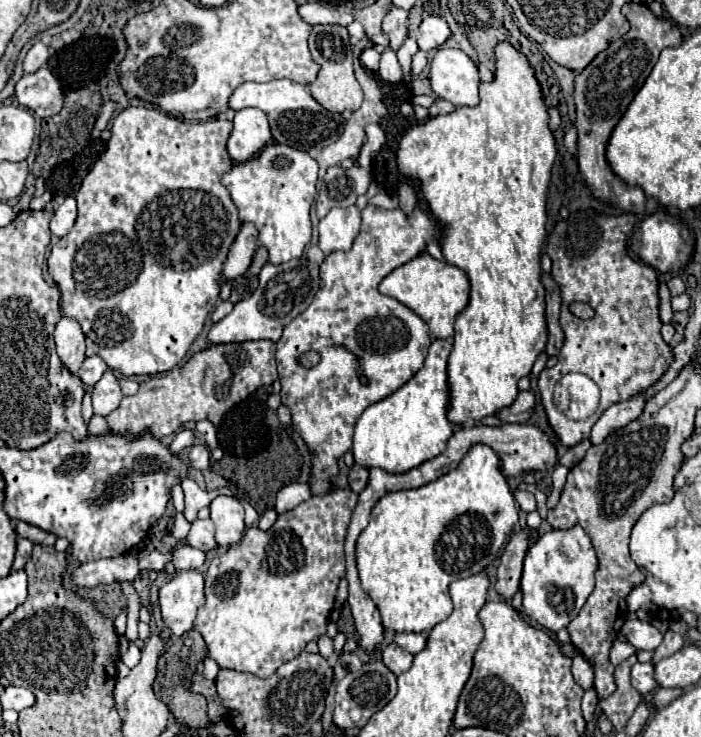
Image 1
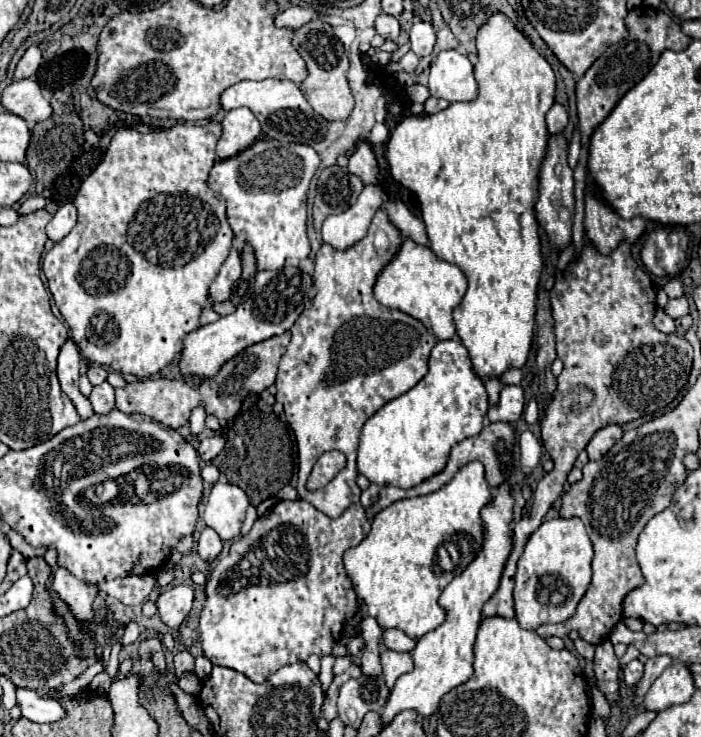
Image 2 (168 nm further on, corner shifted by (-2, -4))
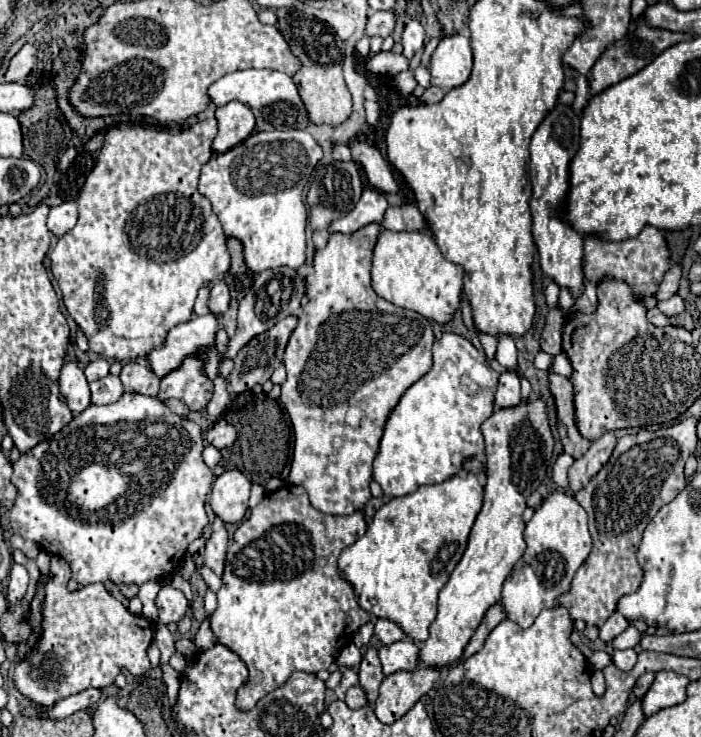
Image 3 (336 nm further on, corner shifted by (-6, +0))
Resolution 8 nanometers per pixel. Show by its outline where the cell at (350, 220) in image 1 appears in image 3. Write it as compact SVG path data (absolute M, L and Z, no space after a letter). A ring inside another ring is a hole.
M365 189L359 203L345 217L331 221L329 233L355 233L369 223L381 223L383 213L389 207L385 195L377 189Z

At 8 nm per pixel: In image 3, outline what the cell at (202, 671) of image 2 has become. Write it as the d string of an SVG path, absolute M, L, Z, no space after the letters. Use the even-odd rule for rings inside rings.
M207 619L201 623L201 627L199 627L197 635L195 635L195 645L197 645L199 653L207 651L207 649L211 649L215 645L215 637L213 637L213 633L209 629L209 621Z

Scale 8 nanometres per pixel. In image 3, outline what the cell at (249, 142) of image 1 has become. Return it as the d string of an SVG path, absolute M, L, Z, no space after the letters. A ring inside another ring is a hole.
M231 101L229 105L217 107L215 117L219 121L219 133L213 141L215 153L225 153L237 143L247 139L255 129L255 117L247 105L241 101Z

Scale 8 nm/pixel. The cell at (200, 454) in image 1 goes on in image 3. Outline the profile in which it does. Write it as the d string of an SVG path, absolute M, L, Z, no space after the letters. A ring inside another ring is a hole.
M219 419L209 431L207 431L207 443L217 447L217 449L225 449L225 447L231 447L237 439L237 431L225 421L225 419Z

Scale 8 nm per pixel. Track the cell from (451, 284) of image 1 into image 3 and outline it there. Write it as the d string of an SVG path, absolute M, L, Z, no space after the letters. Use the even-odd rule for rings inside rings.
M383 229L377 239L371 269L375 293L397 307L417 311L439 325L451 323L453 315L461 309L463 275L463 267L447 261L427 233L397 233Z

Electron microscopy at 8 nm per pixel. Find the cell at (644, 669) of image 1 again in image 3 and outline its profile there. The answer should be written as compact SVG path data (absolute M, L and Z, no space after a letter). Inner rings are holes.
M625 649L625 651L615 651L613 653L613 663L621 669L621 671L631 671L637 663L637 653L633 649Z

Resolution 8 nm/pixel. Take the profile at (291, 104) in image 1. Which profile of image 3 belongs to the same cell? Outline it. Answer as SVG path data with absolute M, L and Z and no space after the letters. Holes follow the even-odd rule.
M247 69L247 71L235 71L219 81L215 81L209 87L209 97L215 105L227 105L229 101L241 101L251 107L257 129L259 131L287 131L287 129L307 129L311 125L307 109L299 97L299 89L293 83L293 77L281 73L281 71L269 71L269 69Z

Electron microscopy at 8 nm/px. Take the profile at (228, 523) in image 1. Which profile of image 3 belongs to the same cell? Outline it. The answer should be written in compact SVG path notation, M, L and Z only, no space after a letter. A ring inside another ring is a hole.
M225 471L213 481L209 505L225 523L241 523L249 509L251 483L241 471Z

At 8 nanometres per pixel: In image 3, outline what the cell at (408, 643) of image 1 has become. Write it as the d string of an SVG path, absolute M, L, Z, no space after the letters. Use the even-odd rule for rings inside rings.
M377 619L377 623L375 623L375 635L385 645L391 645L395 641L403 641L407 637L405 631L397 623L387 621L387 619Z

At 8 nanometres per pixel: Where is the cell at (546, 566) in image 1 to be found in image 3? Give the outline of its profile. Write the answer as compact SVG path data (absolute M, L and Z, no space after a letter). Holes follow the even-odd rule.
M555 491L527 523L525 543L525 555L515 563L511 575L505 579L501 597L507 617L523 629L531 627L541 611L559 607L557 599L569 591L573 575L589 557L591 535L587 529L585 509L573 497Z

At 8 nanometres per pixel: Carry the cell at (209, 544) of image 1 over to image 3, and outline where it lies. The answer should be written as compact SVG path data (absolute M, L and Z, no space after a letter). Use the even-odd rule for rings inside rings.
M215 519L211 525L211 535L205 545L205 565L213 569L217 575L223 573L225 553L227 553L227 531L225 531L223 521Z

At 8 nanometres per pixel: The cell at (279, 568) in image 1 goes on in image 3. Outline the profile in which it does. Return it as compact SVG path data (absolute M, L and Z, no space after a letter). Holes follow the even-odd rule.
M289 485L265 495L263 501L251 509L249 519L237 527L225 559L223 585L217 591L219 603L209 615L209 621L217 643L237 653L249 669L247 687L241 687L237 695L239 709L251 709L263 695L281 687L293 671L317 673L327 669L337 653L351 643L355 631L367 621L365 611L357 605L353 587L337 569L339 553L357 541L367 531L367 525L363 511L355 511L347 517L325 515L309 503L303 487Z

